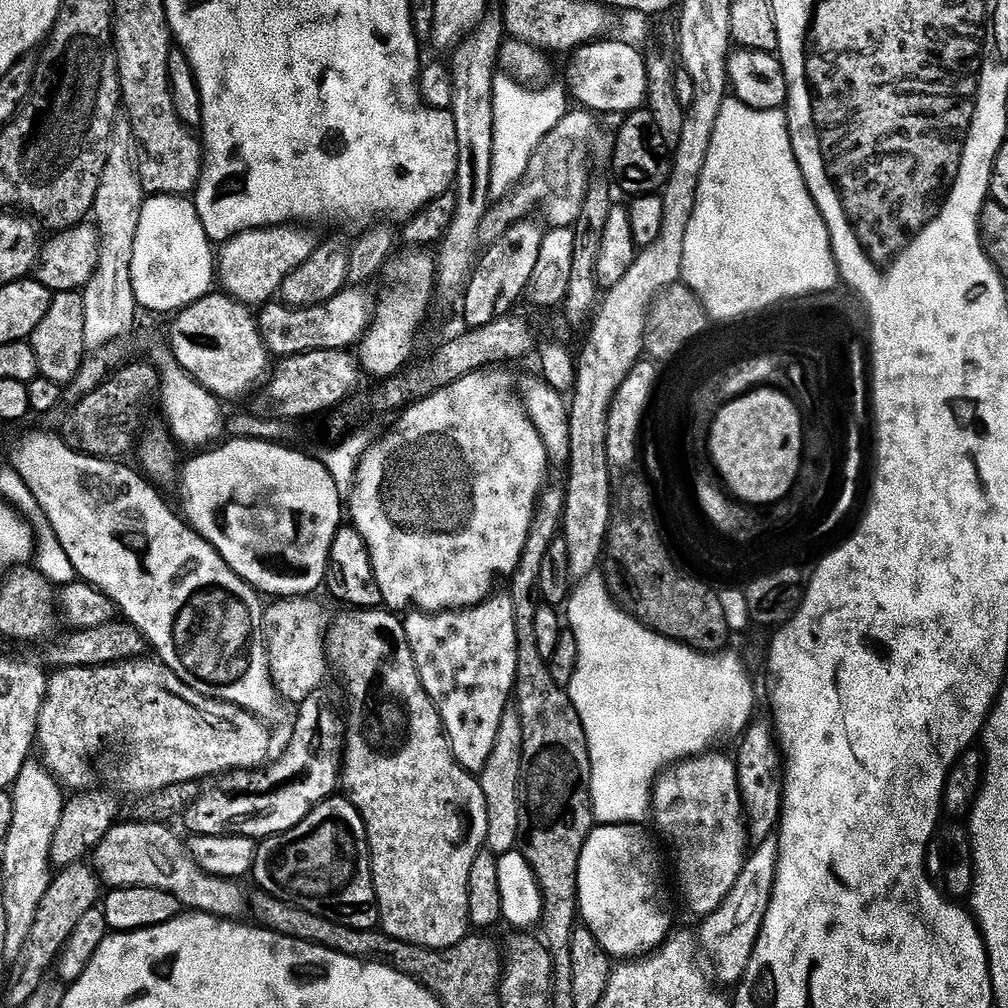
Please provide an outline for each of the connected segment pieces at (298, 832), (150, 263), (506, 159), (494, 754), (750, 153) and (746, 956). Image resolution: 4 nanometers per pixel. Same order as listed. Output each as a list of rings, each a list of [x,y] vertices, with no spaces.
[[[337,794],[323,800],[298,826],[277,836],[263,837],[256,846],[256,867],[254,877],[263,891],[279,900],[289,901],[308,912],[318,914],[327,920],[338,922],[338,906],[342,904],[342,926],[350,926],[350,900],[376,898],[372,877],[372,851],[368,849],[368,835],[364,819],[351,800]]]
[[[148,196],[142,206],[142,218],[138,218],[138,234],[134,238],[134,258],[130,262],[130,274],[134,274],[132,285],[134,292],[138,292],[137,305],[141,309],[152,306],[152,314],[162,312],[175,314],[193,304],[195,300],[209,295],[213,291],[217,272],[214,244],[209,240],[206,230],[202,230],[202,222],[198,218],[195,203],[182,196]]]
[[[497,74],[494,78],[494,170],[490,174],[490,180],[498,180],[500,174],[508,174],[508,172],[510,172],[510,178],[518,178],[518,174],[522,174],[522,170],[528,170],[526,162],[532,161],[530,152],[535,152],[534,146],[539,146],[544,140],[542,134],[546,134],[546,130],[554,130],[554,126],[558,126],[558,122],[562,122],[562,118],[569,110],[570,96],[563,87],[552,92],[546,86],[544,96],[528,94],[528,88],[522,92],[520,85],[514,86],[514,82],[510,82],[510,75]]]
[[[510,706],[502,714],[502,726],[498,726],[498,738],[494,738],[494,750],[490,750],[490,758],[486,758],[486,766],[478,774],[482,794],[486,798],[486,838],[487,851],[496,857],[505,856],[520,843],[518,834],[518,818],[522,807],[522,777],[524,774],[524,735],[522,734],[522,718],[520,710]]]
[[[726,98],[718,110],[718,122],[714,122],[714,138],[710,138],[706,166],[702,166],[694,214],[690,226],[686,226],[683,283],[700,297],[704,308],[711,308],[715,317],[739,316],[777,297],[828,288],[833,281],[833,264],[819,215],[794,158],[787,115],[779,108],[754,110],[741,100]]]
[[[775,839],[764,840],[755,845],[744,861],[744,868],[738,876],[738,882],[734,882],[734,890],[730,890],[730,894],[722,902],[722,906],[718,906],[718,910],[703,917],[701,924],[704,925],[698,928],[700,947],[706,953],[710,964],[712,959],[711,967],[714,969],[715,979],[721,985],[739,985],[746,966],[750,966],[750,958],[754,954],[756,945],[752,940],[752,888],[772,888],[770,874],[776,874],[776,871],[770,866],[774,864],[774,854],[779,853],[780,846]]]

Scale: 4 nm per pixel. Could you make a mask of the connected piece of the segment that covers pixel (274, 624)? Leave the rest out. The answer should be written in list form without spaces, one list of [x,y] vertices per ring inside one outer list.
[[[315,595],[286,596],[273,599],[264,609],[264,638],[268,642],[270,674],[281,697],[288,702],[293,700],[293,705],[296,706],[303,704],[305,700],[313,699],[317,695],[316,691],[323,686],[324,679],[328,676],[328,668],[330,669],[326,643],[330,616],[324,613],[323,602],[316,599]]]

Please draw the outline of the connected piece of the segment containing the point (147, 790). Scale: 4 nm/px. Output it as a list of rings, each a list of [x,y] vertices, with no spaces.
[[[137,658],[98,668],[61,668],[51,673],[34,736],[38,748],[44,751],[43,767],[65,789],[73,788],[71,791],[79,794],[107,786],[117,793],[129,792],[132,798],[139,798],[175,783],[200,782],[203,776],[256,770],[269,763],[268,751],[272,748],[269,729],[251,712],[198,694],[159,659],[148,659]]]

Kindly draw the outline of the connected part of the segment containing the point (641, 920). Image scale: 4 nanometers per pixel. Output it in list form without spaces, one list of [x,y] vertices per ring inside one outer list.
[[[602,824],[593,827],[578,866],[578,912],[609,956],[639,958],[668,939],[674,925],[664,905],[663,880],[656,844],[644,826]]]

